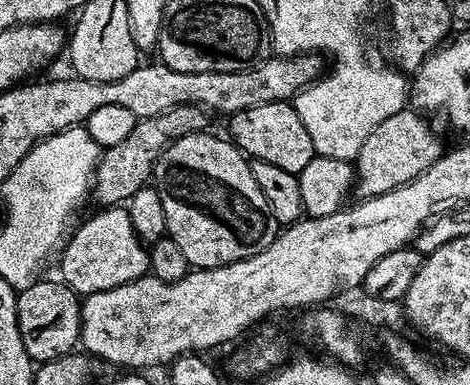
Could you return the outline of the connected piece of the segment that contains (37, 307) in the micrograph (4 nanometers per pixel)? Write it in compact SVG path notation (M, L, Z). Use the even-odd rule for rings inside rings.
M39 278L32 286L17 293L20 338L24 342L24 350L34 362L70 355L79 347L82 335L82 300L78 293L62 283L61 279L46 279Z

